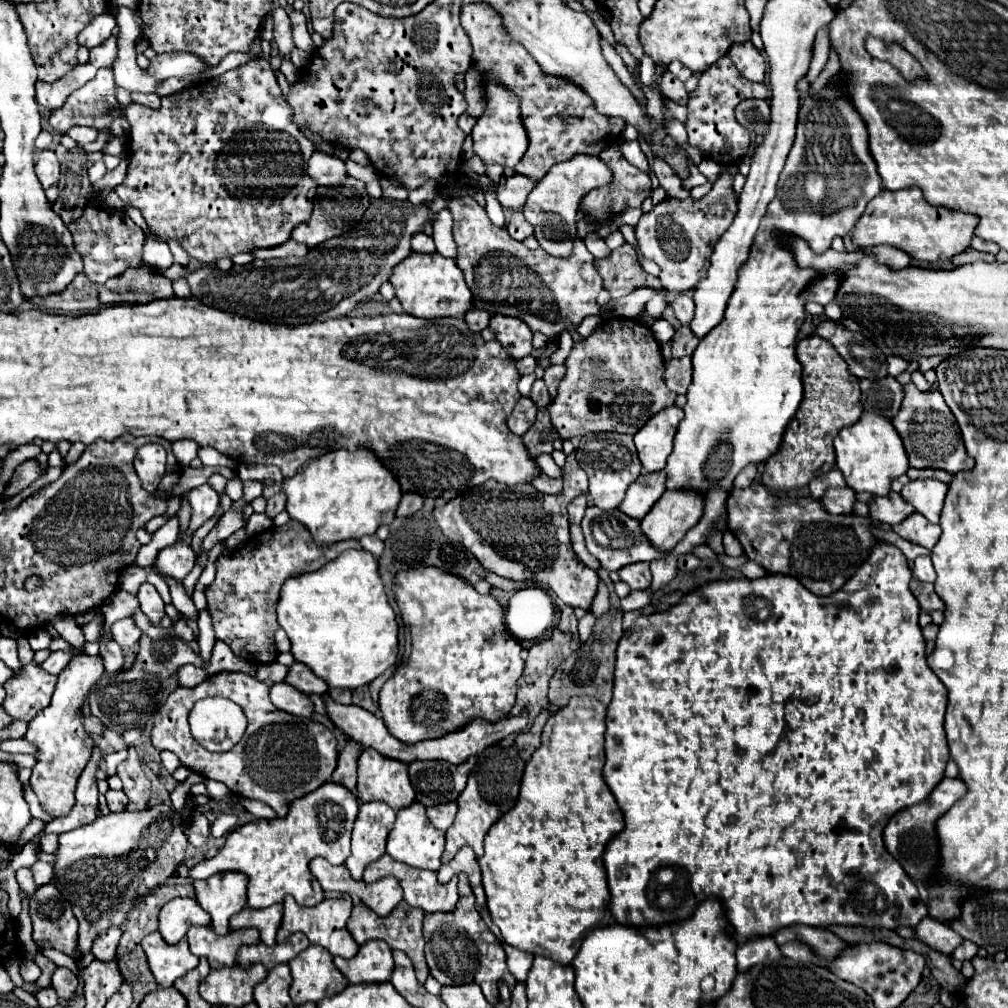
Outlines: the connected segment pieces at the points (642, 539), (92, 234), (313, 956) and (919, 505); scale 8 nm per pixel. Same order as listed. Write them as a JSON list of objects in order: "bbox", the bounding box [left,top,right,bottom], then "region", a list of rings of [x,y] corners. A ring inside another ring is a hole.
[{"bbox":[581,506,667,572],"region":[[[593,506],[593,508],[587,508],[587,514],[585,514],[581,526],[583,526],[583,534],[585,534],[585,540],[587,540],[589,552],[591,552],[595,558],[599,558],[601,566],[603,566],[605,570],[609,570],[609,572],[621,570],[623,566],[633,564],[633,562],[659,560],[659,558],[665,558],[665,554],[667,554],[667,552],[657,550],[657,548],[647,540],[647,536],[645,536],[643,530],[641,530],[641,520],[631,518],[631,516],[627,516],[627,514],[619,512],[619,510],[601,512],[601,510],[595,508],[595,506]],[[597,530],[601,530],[601,532],[609,538],[609,542],[603,542],[603,544],[601,544],[601,542],[597,540],[597,536],[595,536]]]},{"bbox":[69,210,147,284],"region":[[[85,210],[81,218],[69,224],[69,230],[73,234],[77,250],[83,256],[85,274],[95,284],[105,284],[109,278],[123,274],[129,266],[139,266],[143,262],[141,254],[147,236],[127,214],[107,210]]]},{"bbox":[289,944,349,1006],"region":[[[311,944],[305,952],[295,956],[289,966],[293,974],[291,1000],[295,1006],[305,1002],[319,1002],[325,996],[341,992],[349,984],[335,968],[333,956],[317,944]]]},{"bbox":[901,478,947,524],"region":[[[927,478],[927,480],[913,480],[909,482],[901,496],[919,512],[923,514],[927,520],[931,520],[933,524],[939,522],[939,514],[943,508],[943,500],[947,494],[947,484]]]}]

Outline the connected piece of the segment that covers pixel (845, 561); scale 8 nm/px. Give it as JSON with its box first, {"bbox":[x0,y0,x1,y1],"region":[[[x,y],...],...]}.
{"bbox":[727,482,875,596],"region":[[[753,482],[745,490],[731,490],[727,498],[727,526],[735,534],[735,538],[741,542],[743,552],[749,560],[761,564],[769,574],[787,574],[797,578],[807,590],[811,590],[817,596],[829,596],[857,572],[857,568],[867,560],[871,544],[875,544],[875,536],[869,530],[871,518],[861,518],[853,514],[845,516],[833,516],[827,514],[821,508],[819,500],[813,500],[811,496],[801,496],[795,502],[781,504],[781,500],[769,492],[759,482]]]}

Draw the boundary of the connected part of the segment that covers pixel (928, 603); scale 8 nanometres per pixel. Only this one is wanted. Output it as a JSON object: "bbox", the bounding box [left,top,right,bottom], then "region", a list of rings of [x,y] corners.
{"bbox":[911,580,943,612],"region":[[[911,580],[911,592],[917,598],[921,610],[933,612],[933,610],[943,610],[943,600],[935,594],[933,584],[921,584],[919,580]]]}

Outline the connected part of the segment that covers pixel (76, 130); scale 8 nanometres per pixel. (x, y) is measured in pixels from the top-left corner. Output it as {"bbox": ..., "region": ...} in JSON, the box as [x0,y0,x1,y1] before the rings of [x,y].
{"bbox":[67,126,97,148],"region":[[[73,126],[67,132],[67,136],[71,136],[83,148],[85,144],[89,144],[89,142],[93,142],[97,138],[97,130],[95,128],[89,128],[89,126]]]}

